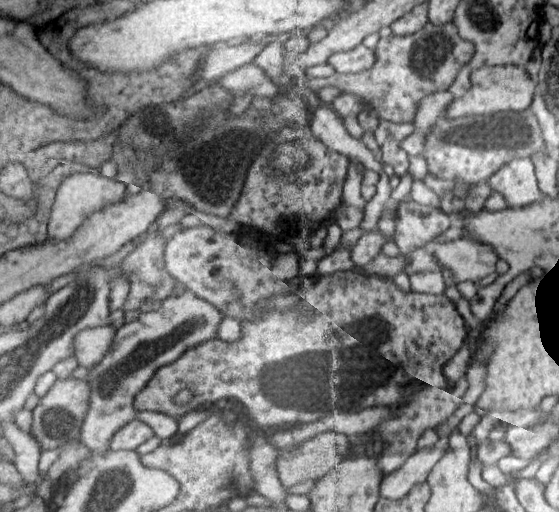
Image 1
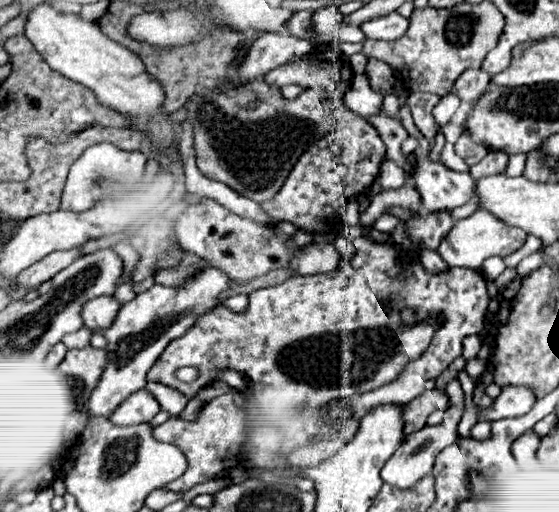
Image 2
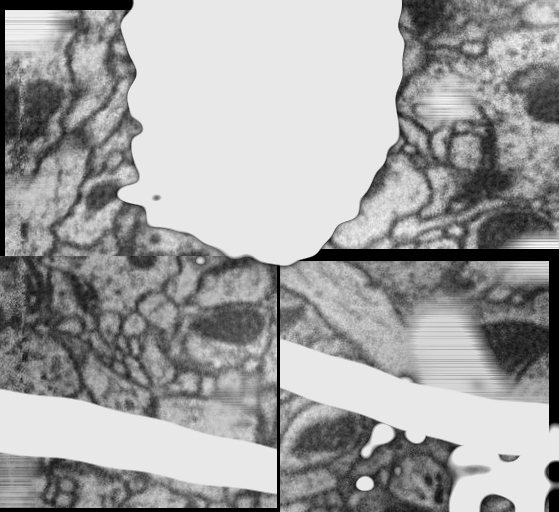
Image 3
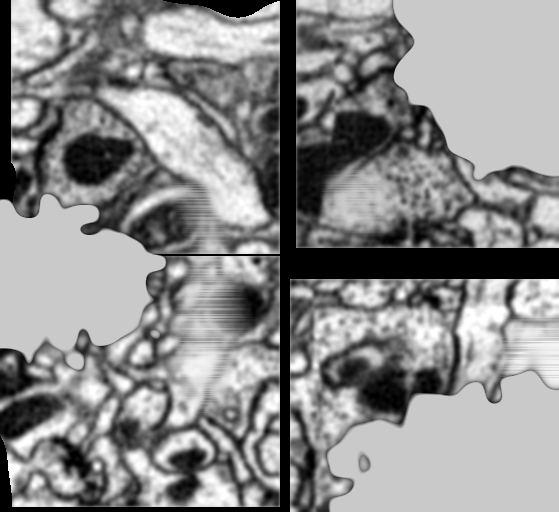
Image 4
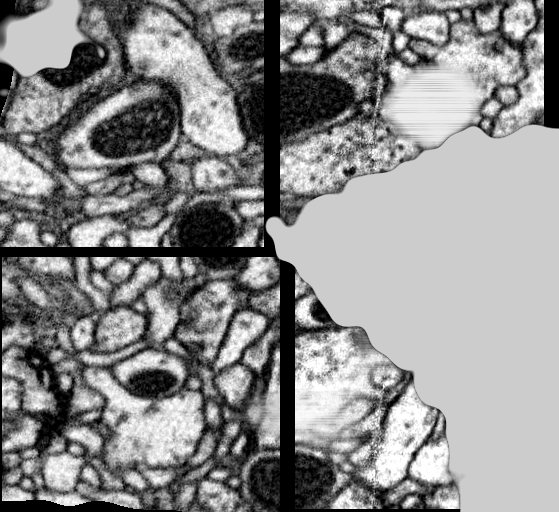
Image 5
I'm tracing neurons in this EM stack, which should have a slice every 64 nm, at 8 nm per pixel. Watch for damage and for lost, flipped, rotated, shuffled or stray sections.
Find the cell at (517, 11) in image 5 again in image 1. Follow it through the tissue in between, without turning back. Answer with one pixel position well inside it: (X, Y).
(442, 7)

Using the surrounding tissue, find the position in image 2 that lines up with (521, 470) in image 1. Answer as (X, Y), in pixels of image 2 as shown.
(516, 429)

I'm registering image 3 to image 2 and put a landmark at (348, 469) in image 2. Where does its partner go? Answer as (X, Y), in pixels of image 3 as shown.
(26, 226)

